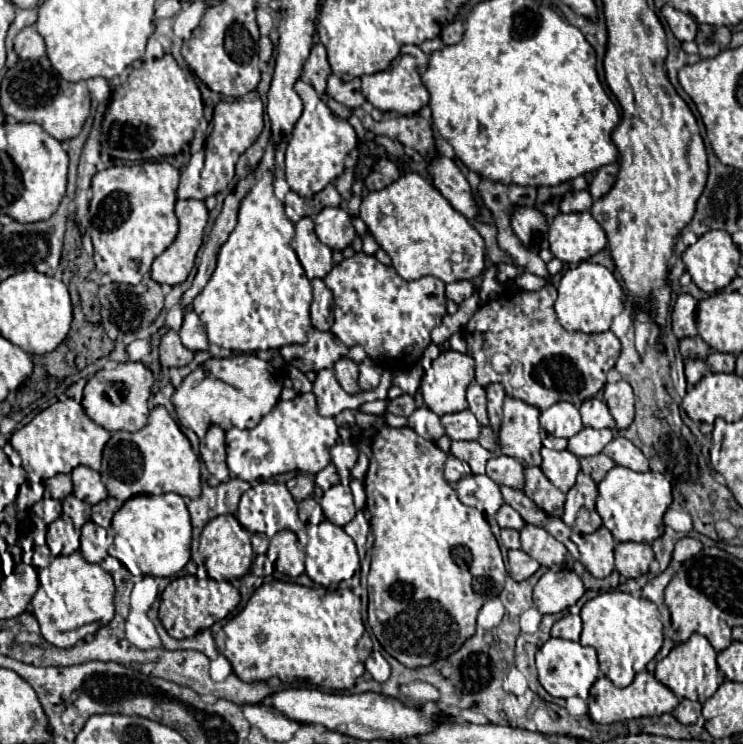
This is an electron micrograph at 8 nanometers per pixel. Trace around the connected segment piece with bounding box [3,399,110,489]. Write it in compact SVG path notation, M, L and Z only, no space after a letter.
M74 399L58 401L38 413L28 425L14 431L10 440L3 448L10 462L19 465L28 473L30 487L42 487L42 483L58 473L72 473L74 467L86 465L92 469L100 469L102 461L102 449L106 441L110 439L110 433L96 425L82 409L80 403Z

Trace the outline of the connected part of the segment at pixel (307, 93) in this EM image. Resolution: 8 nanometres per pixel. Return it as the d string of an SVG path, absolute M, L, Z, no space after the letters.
M298 81L294 89L304 101L304 111L286 147L286 181L290 189L296 191L298 195L312 197L318 191L322 191L328 183L332 183L336 177L342 175L344 159L358 145L358 139L356 139L356 131L352 129L352 125L346 119L332 115L330 107L318 97L312 85Z

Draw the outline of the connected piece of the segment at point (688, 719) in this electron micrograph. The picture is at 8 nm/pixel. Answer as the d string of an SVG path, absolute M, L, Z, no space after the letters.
M682 699L674 713L676 713L676 719L678 719L680 723L696 723L696 719L700 717L700 711L702 711L702 705L700 705L698 701Z

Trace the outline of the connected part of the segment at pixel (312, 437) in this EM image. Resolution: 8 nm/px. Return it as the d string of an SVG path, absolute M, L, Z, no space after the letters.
M300 393L292 401L278 401L254 429L232 427L226 431L226 465L234 477L248 483L290 471L316 475L330 463L330 447L338 439L334 417L322 417L318 413L314 393Z

